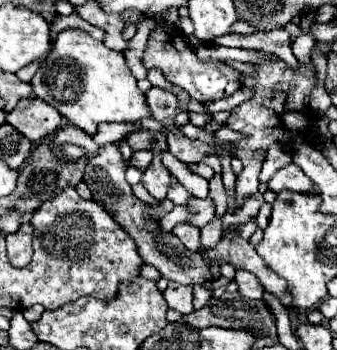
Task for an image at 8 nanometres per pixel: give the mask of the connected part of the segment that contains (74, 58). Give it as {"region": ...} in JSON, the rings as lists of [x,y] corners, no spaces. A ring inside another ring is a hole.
{"region":[[[62,30],[56,38],[54,52],[40,64],[30,84],[34,96],[52,104],[64,120],[90,136],[96,134],[102,122],[140,124],[144,118],[152,116],[144,92],[136,86],[136,78],[126,66],[124,54],[106,48],[104,42],[94,40],[84,30]]]}

